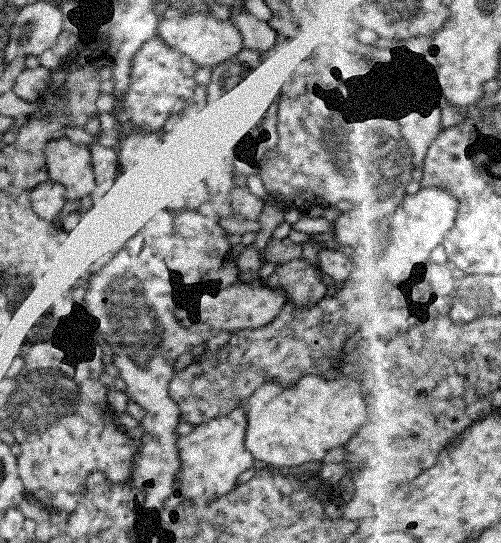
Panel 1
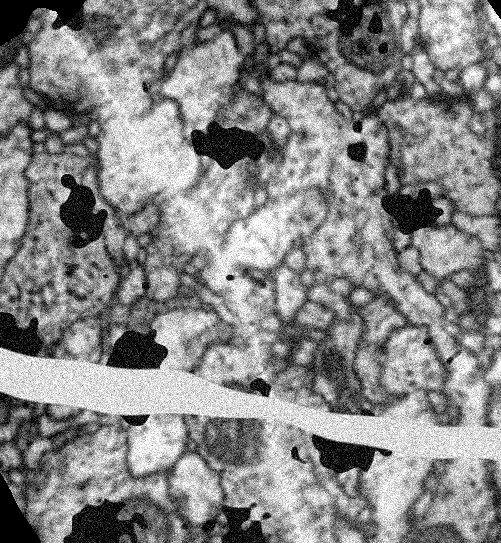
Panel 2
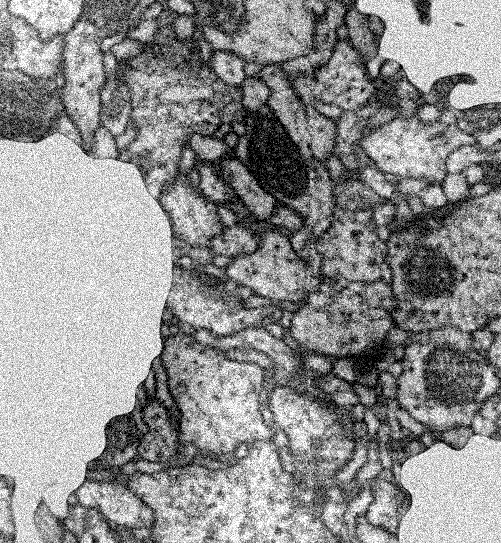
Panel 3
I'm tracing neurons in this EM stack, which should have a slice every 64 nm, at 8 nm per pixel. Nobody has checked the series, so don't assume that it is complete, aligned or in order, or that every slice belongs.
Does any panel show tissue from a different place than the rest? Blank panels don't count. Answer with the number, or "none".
none

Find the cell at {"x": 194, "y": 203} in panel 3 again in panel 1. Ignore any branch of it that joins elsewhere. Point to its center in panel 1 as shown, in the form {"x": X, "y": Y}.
{"x": 301, "y": 283}

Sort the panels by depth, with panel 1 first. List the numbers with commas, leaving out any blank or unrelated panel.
1, 2, 3

